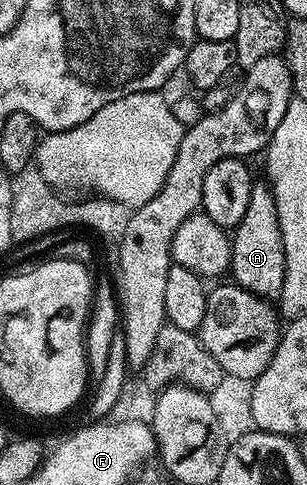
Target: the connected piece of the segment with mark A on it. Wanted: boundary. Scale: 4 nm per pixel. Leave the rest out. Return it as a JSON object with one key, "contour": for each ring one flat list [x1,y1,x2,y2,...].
{"contour":[[256,180,252,184,249,207,245,207,245,215,241,215,241,223,235,226,230,238,230,280,258,297,278,299,285,283,285,251,281,243,276,203,266,180]]}

